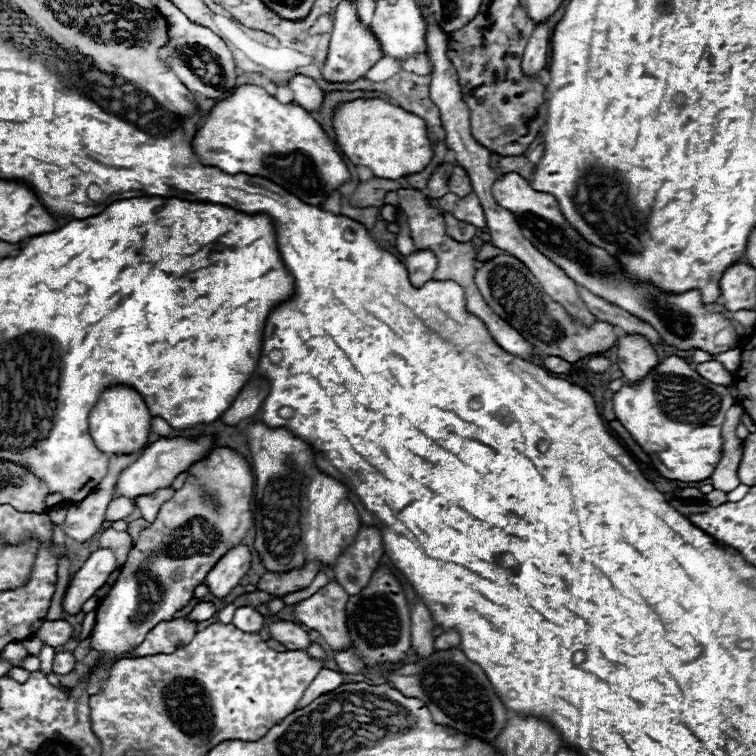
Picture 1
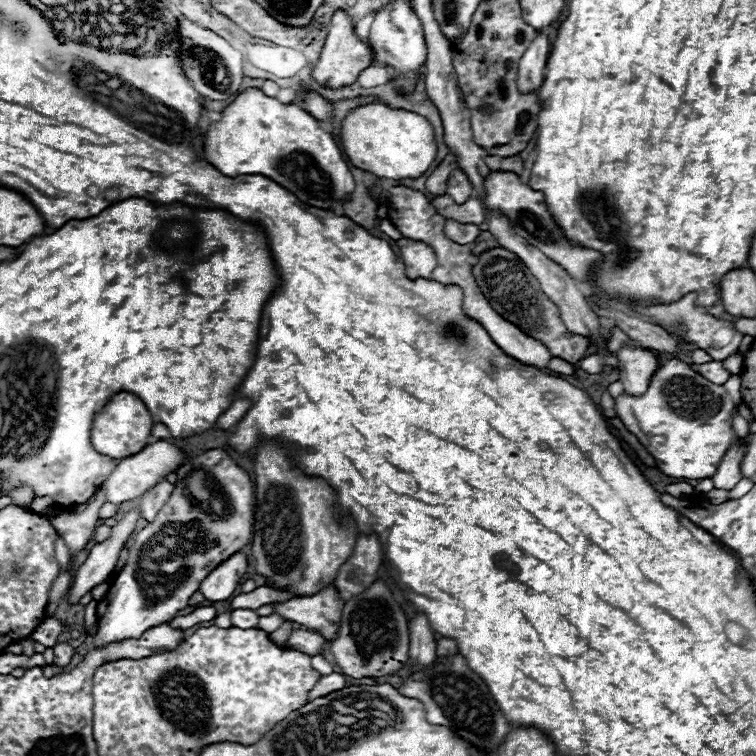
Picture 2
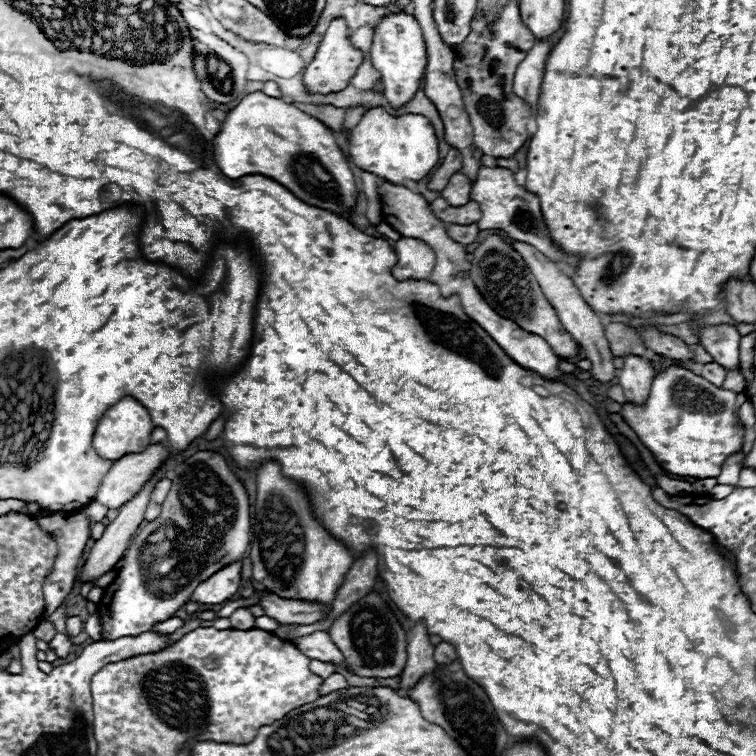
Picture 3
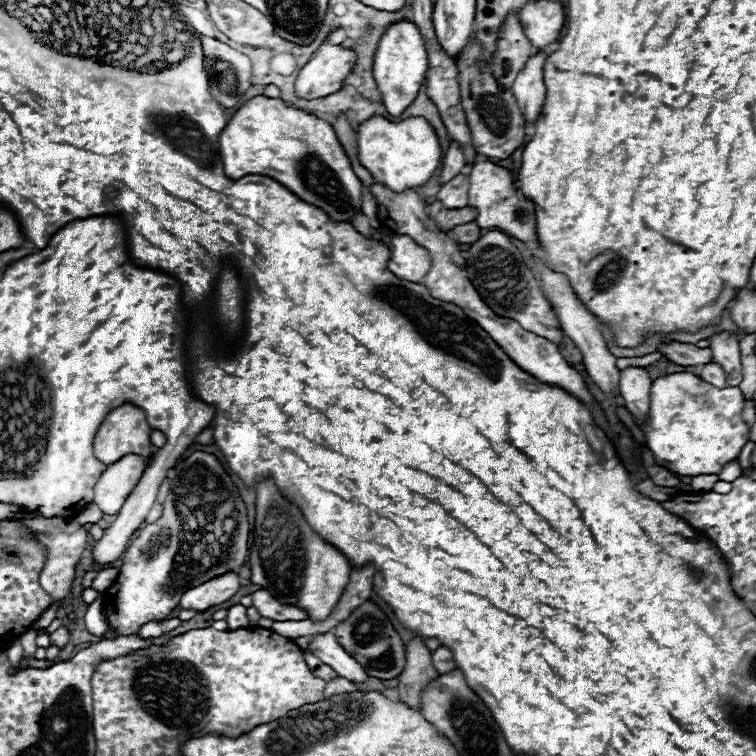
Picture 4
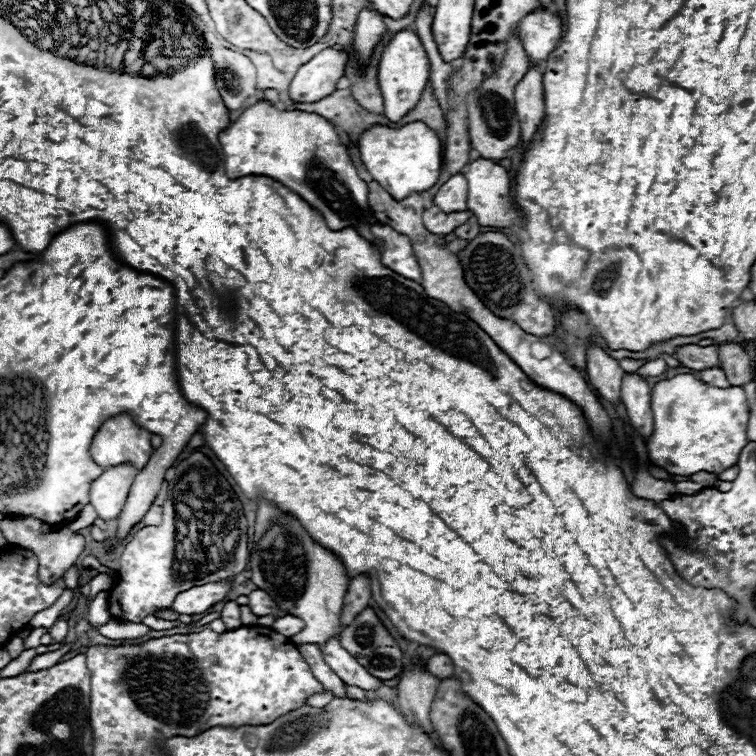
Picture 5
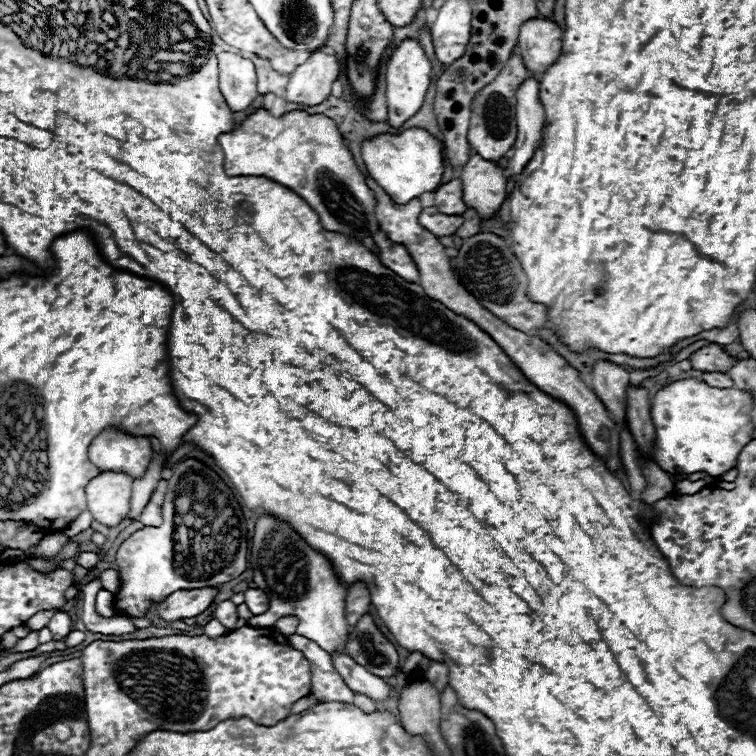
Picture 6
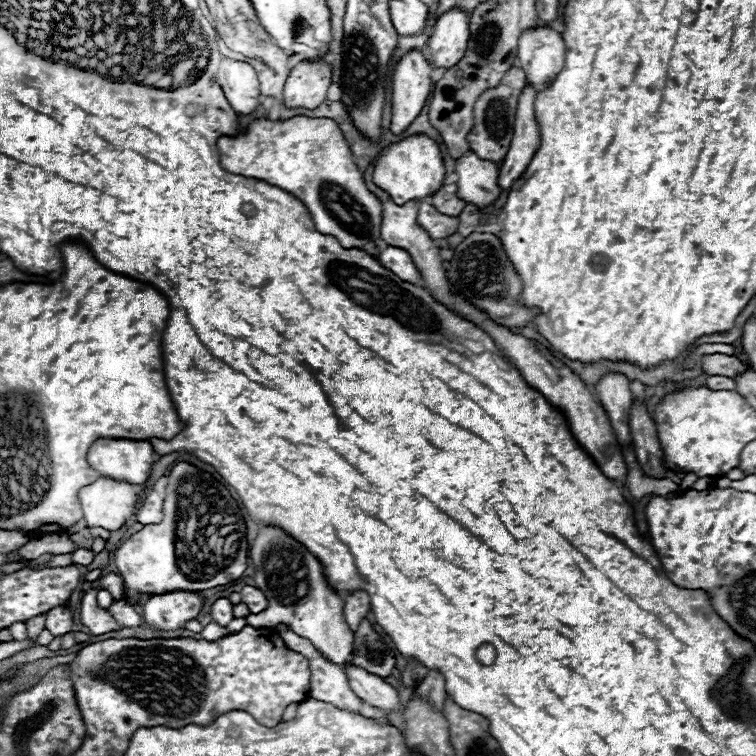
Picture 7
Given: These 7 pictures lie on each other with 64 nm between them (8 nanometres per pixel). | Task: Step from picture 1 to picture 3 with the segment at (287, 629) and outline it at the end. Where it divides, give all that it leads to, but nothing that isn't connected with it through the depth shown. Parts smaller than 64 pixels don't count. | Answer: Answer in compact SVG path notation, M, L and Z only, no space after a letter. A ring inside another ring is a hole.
M328 632L308 634L308 636L302 636L302 638L292 640L292 644L296 648L300 648L308 658L316 658L316 660L322 660L322 662L330 662L330 664L334 664L338 668L350 670L346 666L346 662L344 662L342 652L336 648L336 644L332 642L332 638L330 638Z

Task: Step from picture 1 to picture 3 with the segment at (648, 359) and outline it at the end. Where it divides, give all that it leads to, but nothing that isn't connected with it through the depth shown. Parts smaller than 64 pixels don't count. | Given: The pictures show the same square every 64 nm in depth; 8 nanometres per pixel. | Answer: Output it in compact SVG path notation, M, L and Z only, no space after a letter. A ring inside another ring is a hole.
M626 356L624 368L618 370L618 384L630 404L644 404L654 380L652 362L638 356Z

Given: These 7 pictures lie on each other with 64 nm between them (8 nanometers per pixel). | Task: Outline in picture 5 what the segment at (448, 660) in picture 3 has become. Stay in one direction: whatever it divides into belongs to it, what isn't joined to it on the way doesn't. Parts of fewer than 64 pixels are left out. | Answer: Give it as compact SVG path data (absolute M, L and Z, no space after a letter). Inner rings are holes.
M434 654L428 660L428 672L432 672L432 676L444 680L444 678L452 676L452 660L446 654Z

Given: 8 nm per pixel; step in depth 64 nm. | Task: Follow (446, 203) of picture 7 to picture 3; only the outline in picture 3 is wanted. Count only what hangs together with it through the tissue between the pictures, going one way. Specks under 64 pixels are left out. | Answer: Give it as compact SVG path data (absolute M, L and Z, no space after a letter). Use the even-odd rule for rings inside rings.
M456 172L446 188L440 192L440 196L450 204L450 206L464 206L466 202L470 202L470 188L472 182L468 180L468 176L464 176L462 172Z

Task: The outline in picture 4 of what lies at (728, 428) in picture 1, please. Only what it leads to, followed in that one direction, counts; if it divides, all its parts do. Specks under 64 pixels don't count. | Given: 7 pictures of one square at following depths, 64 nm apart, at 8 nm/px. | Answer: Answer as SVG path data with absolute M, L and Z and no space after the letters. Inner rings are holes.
M734 460L734 462L726 464L718 476L720 476L720 480L724 480L724 482L734 482L740 474L742 474L740 464L738 464L738 460Z

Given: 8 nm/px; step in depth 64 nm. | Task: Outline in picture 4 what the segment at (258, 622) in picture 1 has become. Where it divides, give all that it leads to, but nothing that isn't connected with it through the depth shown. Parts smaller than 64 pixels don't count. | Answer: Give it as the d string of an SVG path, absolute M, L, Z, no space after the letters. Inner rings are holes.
M234 604L228 608L228 616L226 616L228 628L236 630L236 628L248 628L248 618L246 618L246 606L242 604Z

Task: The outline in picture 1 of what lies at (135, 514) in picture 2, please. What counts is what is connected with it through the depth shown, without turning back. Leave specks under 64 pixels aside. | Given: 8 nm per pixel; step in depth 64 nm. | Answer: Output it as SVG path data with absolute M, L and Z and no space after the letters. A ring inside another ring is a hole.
M98 548L82 564L82 568L70 580L62 608L70 614L82 610L82 604L94 596L94 592L106 584L108 576L116 570L116 556L110 548Z

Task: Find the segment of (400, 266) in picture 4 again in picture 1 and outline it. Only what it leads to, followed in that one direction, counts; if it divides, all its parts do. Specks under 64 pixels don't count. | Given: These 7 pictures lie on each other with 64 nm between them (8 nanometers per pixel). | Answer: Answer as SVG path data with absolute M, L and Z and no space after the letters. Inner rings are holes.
M416 250L414 254L406 256L404 260L406 264L406 270L408 270L408 276L410 276L410 282L414 286L422 286L424 282L432 280L432 274L438 266L438 260L434 256L434 252L428 252L428 250Z

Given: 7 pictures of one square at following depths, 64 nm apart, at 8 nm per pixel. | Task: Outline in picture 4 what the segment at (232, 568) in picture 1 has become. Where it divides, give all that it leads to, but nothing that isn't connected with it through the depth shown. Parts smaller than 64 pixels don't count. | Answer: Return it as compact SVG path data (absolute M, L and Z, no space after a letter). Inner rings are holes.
M226 572L224 576L212 578L212 580L200 584L196 588L190 588L188 592L184 592L178 608L180 610L202 612L202 610L206 610L210 606L216 606L216 604L222 604L224 600L234 596L238 586L240 586L238 574L236 572Z

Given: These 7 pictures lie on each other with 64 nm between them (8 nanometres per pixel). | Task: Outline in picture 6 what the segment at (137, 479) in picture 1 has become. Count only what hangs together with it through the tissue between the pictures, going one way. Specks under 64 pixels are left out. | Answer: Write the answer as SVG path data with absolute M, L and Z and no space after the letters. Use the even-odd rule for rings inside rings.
M102 472L84 492L86 508L92 514L92 520L108 528L116 528L128 516L132 494L130 476L122 472Z

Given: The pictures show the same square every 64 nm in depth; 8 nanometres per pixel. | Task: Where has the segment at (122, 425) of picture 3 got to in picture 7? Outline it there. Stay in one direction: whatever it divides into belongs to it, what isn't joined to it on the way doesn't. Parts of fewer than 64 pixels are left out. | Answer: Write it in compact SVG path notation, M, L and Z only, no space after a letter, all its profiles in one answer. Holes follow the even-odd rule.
M98 438L88 450L88 464L104 478L140 486L148 480L156 452L148 440Z

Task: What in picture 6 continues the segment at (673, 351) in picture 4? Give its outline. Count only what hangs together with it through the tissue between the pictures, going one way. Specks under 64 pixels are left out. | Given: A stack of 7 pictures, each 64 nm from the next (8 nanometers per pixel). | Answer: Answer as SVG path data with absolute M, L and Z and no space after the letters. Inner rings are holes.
M710 344L698 350L696 354L692 354L692 364L700 372L724 372L726 374L732 368L734 358L722 352L718 344Z

